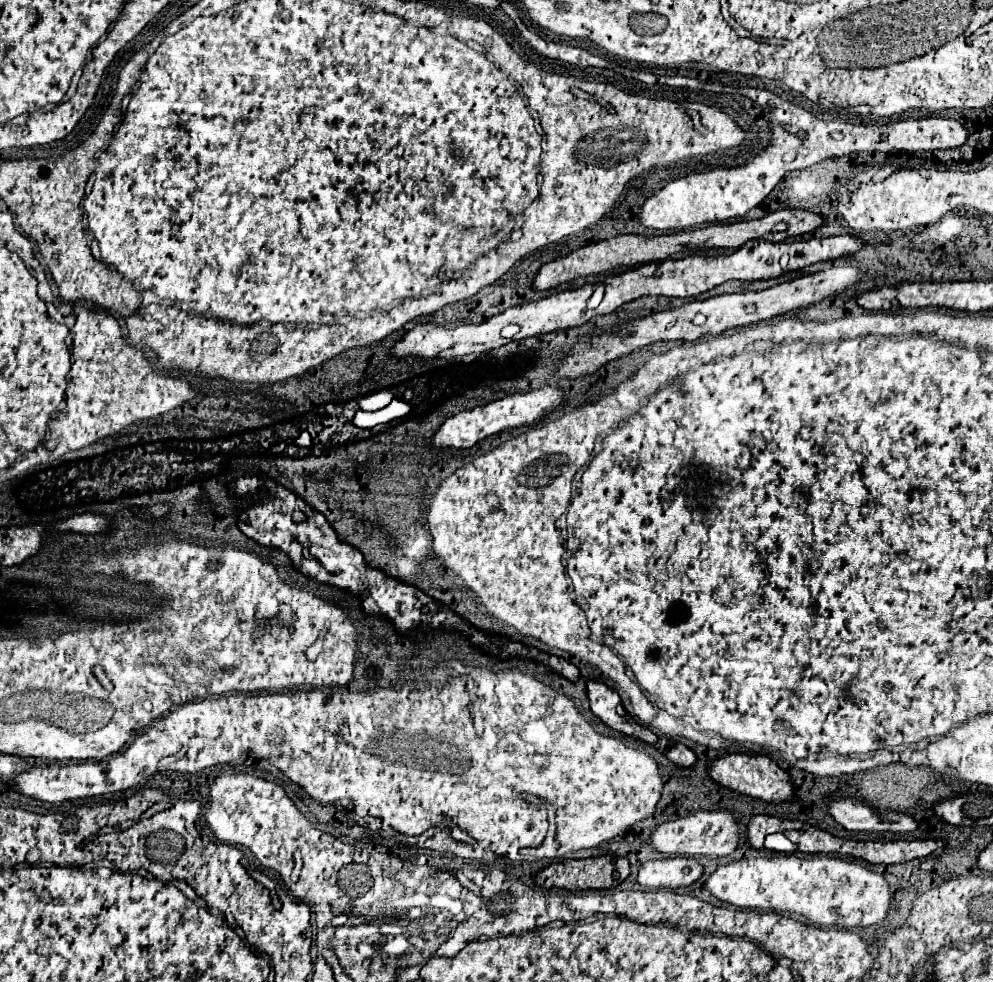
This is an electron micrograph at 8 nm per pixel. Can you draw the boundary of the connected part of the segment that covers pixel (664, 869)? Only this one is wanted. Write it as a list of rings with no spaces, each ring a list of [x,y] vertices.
[[[664,858],[650,860],[640,868],[638,884],[650,890],[672,890],[694,884],[704,868],[694,858]]]

